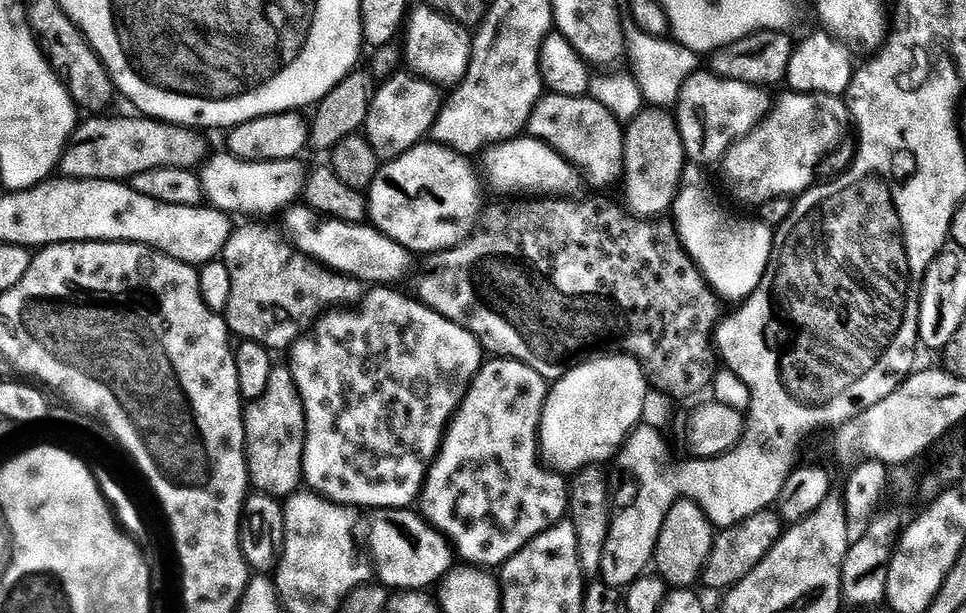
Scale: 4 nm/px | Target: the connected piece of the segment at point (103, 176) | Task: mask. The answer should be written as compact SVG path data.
M92 118L88 125L81 127L77 139L71 146L80 156L80 168L76 172L92 172L92 180L118 180L131 181L131 176L143 177L147 173L158 172L165 169L189 169L190 140L194 136L193 129L178 124L166 124L162 120L151 118L136 118L140 120L104 120L108 118Z

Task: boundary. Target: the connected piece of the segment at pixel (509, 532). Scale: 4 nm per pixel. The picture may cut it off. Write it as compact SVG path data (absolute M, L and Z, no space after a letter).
M492 358L488 361L481 367L480 373L472 379L471 386L468 387L467 392L463 395L463 401L458 409L458 415L451 423L450 430L455 434L456 441L448 438L446 445L443 447L442 460L444 458L444 468L433 467L430 475L427 477L429 496L428 501L422 505L422 516L423 519L428 521L431 527L443 532L445 537L455 545L459 557L461 554L462 557L468 559L465 561L485 570L496 570L507 564L511 556L521 552L535 536L542 534L548 528L554 527L555 524L559 524L561 520L569 515L570 488L567 483L565 485L552 484L553 473L542 463L540 423L542 422L544 403L550 391L549 381L544 380L542 375L538 374L536 370L518 360Z

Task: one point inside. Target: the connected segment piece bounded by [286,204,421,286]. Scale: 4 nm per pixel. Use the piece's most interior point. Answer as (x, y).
(361, 251)

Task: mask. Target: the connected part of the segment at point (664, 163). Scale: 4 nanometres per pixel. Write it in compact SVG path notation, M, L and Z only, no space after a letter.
M645 107L627 125L624 147L626 181L623 185L623 203L627 211L634 217L663 217L663 212L667 213L673 207L681 191L680 179L684 176L684 164L686 165L680 128L676 125L675 115L663 107Z

